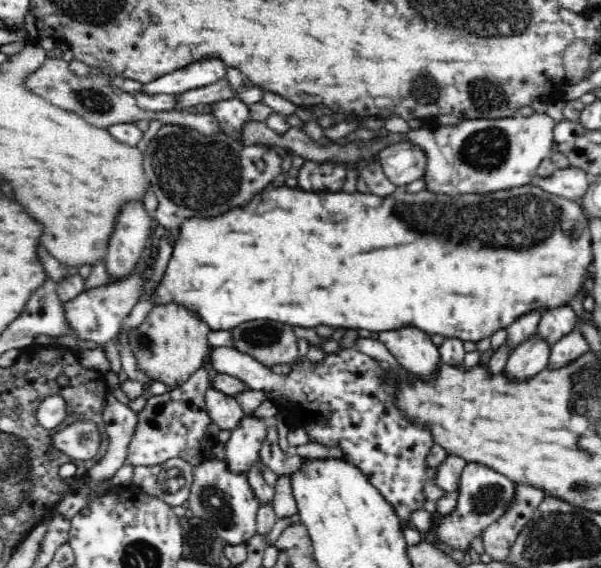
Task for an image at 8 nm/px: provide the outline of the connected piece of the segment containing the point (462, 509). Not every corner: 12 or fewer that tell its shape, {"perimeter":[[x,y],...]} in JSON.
{"perimeter":[[476,462],[461,471],[452,516],[434,518],[449,552],[496,521],[515,495],[508,477]]}

